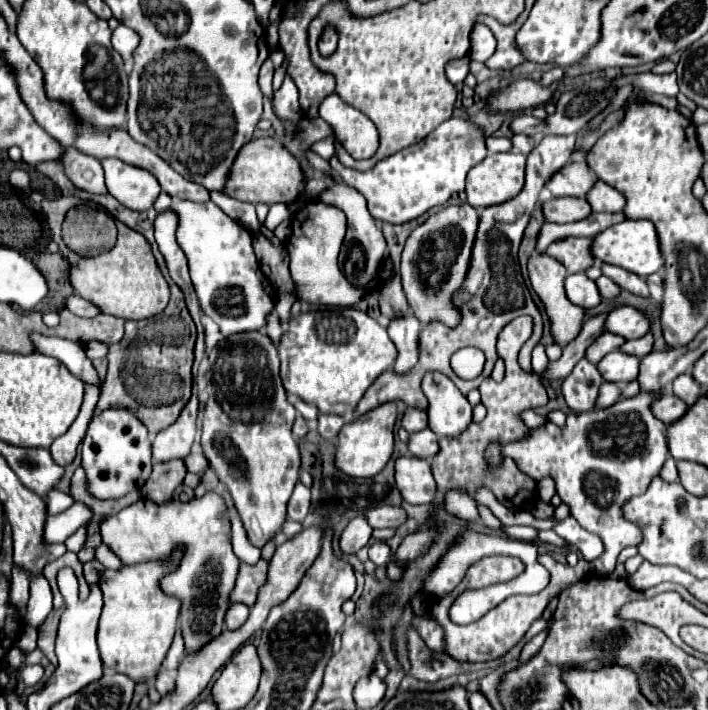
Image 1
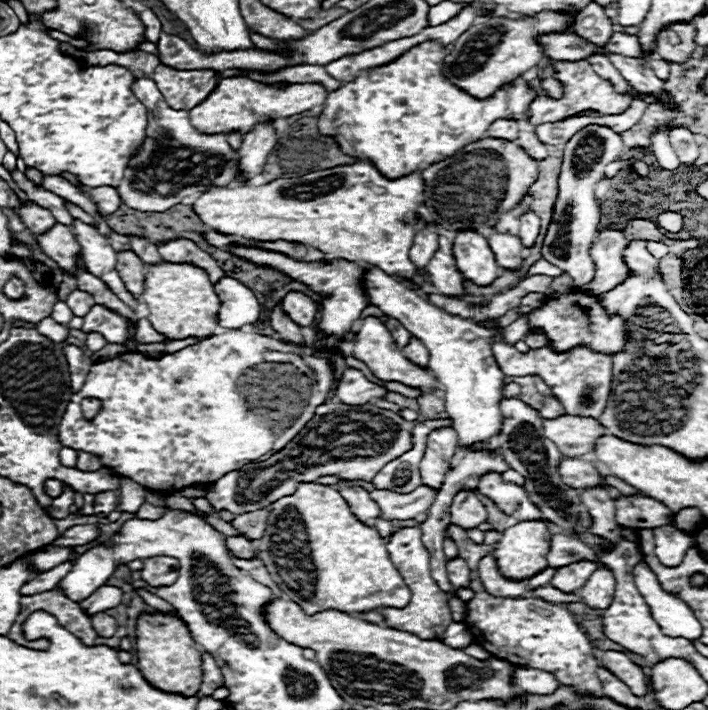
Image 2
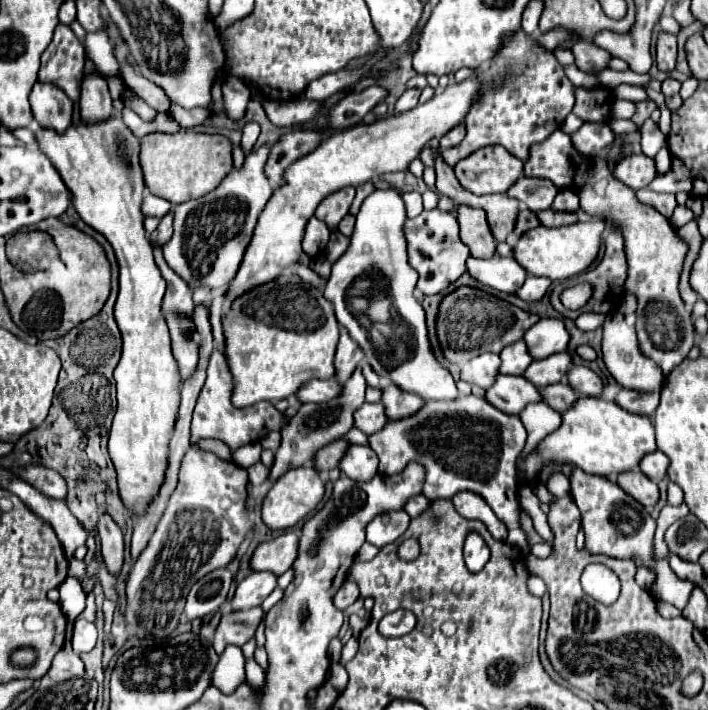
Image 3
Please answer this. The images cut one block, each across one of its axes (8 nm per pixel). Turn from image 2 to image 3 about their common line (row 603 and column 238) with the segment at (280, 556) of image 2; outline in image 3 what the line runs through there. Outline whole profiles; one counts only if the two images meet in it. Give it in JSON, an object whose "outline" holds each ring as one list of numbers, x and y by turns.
{"outline":[[280,274,264,288,252,288,246,294,234,298,230,308,224,312,224,338,226,338,226,362,232,374,232,406,246,408,256,402,268,400,278,402,294,396,296,390,308,382,308,378,332,378,334,376,334,352,338,342,340,326,332,314,332,304,316,290,302,282,296,274]]}

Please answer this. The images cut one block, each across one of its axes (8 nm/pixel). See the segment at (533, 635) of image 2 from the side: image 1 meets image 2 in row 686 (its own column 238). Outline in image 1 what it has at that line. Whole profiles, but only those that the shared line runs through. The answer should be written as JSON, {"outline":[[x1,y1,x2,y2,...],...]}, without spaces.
{"outline":[[260,560,256,566,242,564,240,572,238,572,236,588,232,590,230,600,232,602,242,602,242,604,252,608,256,604,256,594,258,594,260,586,264,586,266,572,268,572,268,564,264,560]]}

